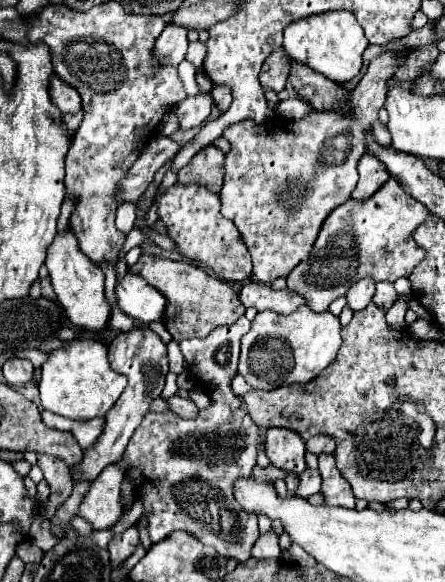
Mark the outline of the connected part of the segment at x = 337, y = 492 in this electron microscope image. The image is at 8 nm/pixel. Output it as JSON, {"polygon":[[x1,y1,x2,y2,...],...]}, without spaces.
{"polygon":[[332,453,318,455,318,469,322,475,322,493,326,497,326,505,338,505,354,509,354,493,350,483,336,469,336,459]]}

